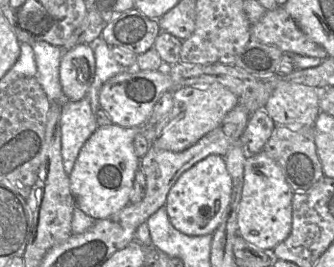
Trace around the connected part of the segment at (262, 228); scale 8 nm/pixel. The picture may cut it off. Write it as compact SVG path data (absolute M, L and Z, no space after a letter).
M264 151L248 154L244 163L244 183L238 206L238 234L262 250L273 249L292 229L293 190L279 165Z

